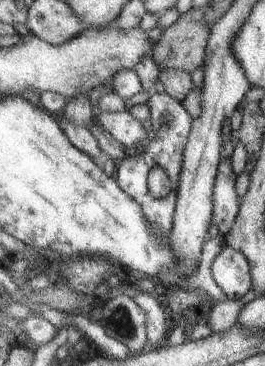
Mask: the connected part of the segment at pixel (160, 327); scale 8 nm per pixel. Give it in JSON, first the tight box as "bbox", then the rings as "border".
{"bbox":[133,292,167,345],"border":[[[136,292],[133,301],[145,312],[147,339],[150,344],[164,345],[167,342],[166,316],[164,307],[158,303],[155,294]]]}

